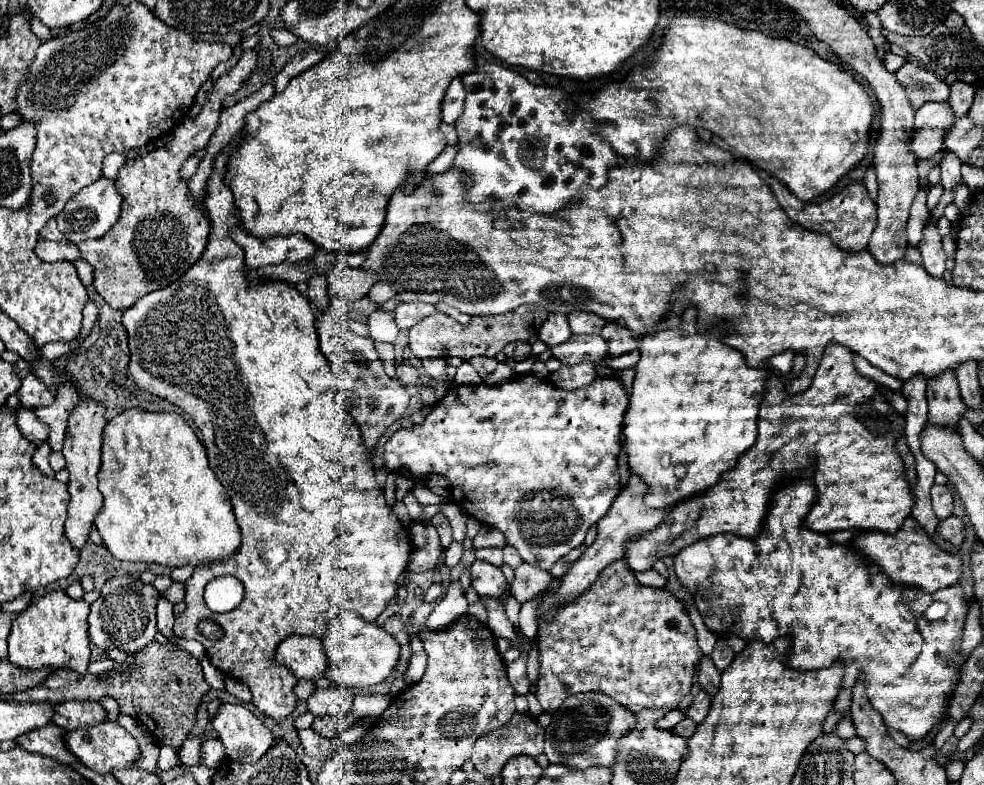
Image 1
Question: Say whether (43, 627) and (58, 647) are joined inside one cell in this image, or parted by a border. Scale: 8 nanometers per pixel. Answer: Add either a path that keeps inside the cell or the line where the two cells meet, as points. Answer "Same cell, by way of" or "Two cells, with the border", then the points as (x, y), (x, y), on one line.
Same cell, by way of (53, 636)

